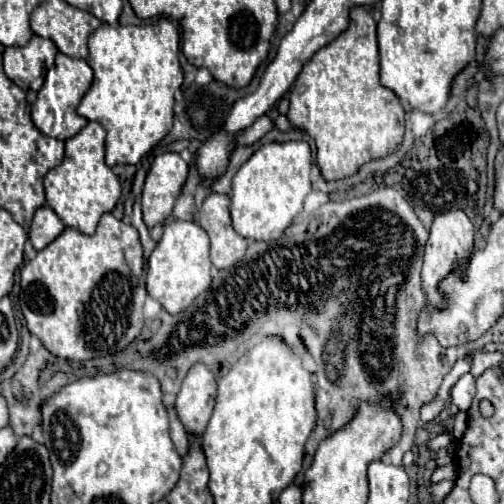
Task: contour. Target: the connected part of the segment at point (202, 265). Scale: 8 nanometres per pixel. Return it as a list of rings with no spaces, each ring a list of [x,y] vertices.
[[[171,220],[165,226],[163,238],[149,258],[147,268],[147,292],[161,306],[177,314],[185,310],[205,288],[211,284],[211,260],[209,260],[209,236],[195,220]]]

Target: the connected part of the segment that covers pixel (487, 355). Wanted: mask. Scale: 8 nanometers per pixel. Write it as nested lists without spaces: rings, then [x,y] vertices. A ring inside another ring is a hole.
[[[473,350],[473,352],[469,352],[469,358],[471,358],[471,374],[473,374],[473,376],[481,376],[485,370],[499,366],[503,354],[501,354],[501,352]]]

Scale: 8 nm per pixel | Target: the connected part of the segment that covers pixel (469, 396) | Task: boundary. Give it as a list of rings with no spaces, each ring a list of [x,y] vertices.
[[[465,374],[465,376],[461,376],[459,382],[451,388],[451,400],[453,400],[453,404],[455,404],[459,410],[467,412],[469,406],[471,406],[471,402],[473,402],[473,396],[475,396],[475,378],[473,378],[471,374]]]

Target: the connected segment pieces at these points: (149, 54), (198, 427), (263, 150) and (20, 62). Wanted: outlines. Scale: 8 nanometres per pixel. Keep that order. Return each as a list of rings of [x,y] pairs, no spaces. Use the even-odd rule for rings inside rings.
[[[167,18],[147,26],[113,28],[109,24],[101,24],[89,36],[87,62],[93,68],[95,78],[77,112],[87,120],[97,120],[107,130],[105,160],[109,166],[137,164],[173,126],[173,94],[183,82],[183,70],[179,66],[179,32]]]
[[[197,362],[185,376],[181,390],[177,394],[177,414],[189,434],[201,436],[205,432],[205,424],[213,412],[217,398],[217,378],[215,374],[201,362]]]
[[[303,140],[267,142],[259,146],[233,178],[231,218],[235,232],[255,240],[277,240],[303,210],[303,200],[311,192],[309,170],[311,148]]]
[[[33,36],[25,46],[9,46],[3,52],[3,68],[9,80],[23,90],[39,90],[47,70],[53,66],[57,46],[51,40]]]

